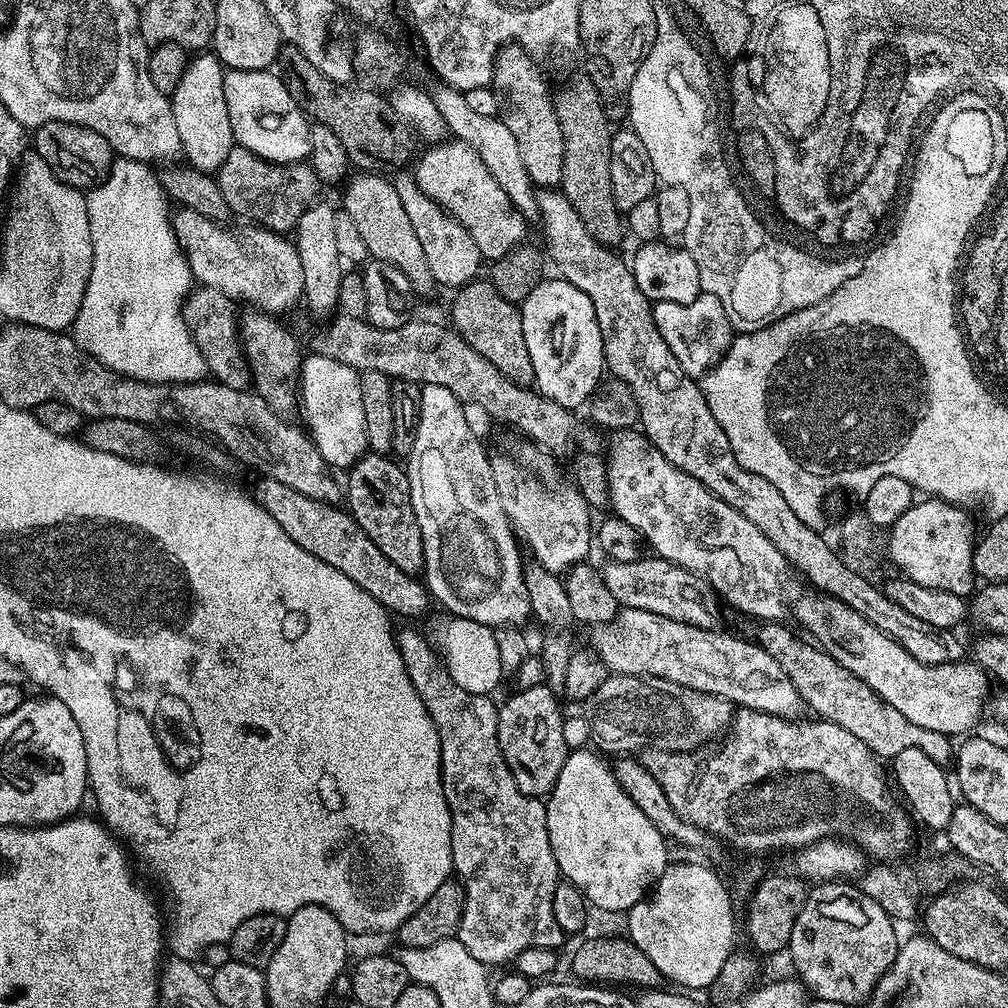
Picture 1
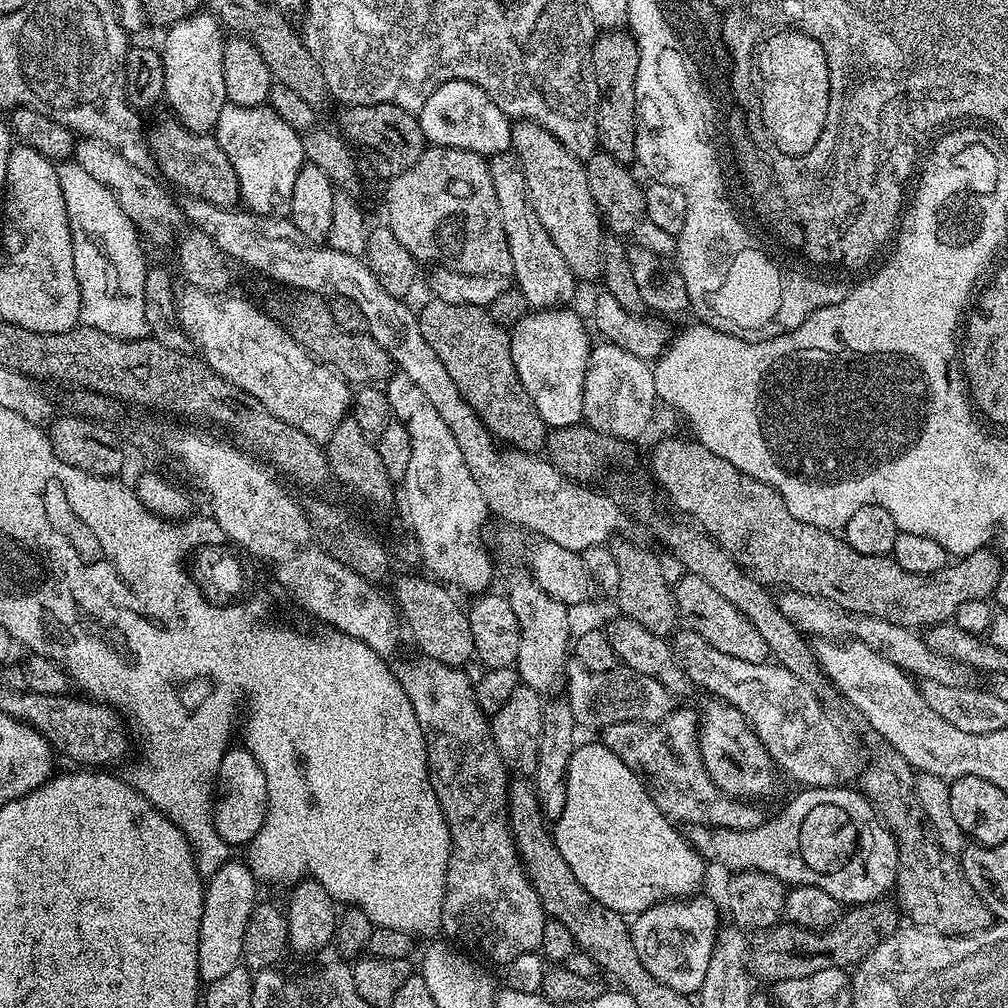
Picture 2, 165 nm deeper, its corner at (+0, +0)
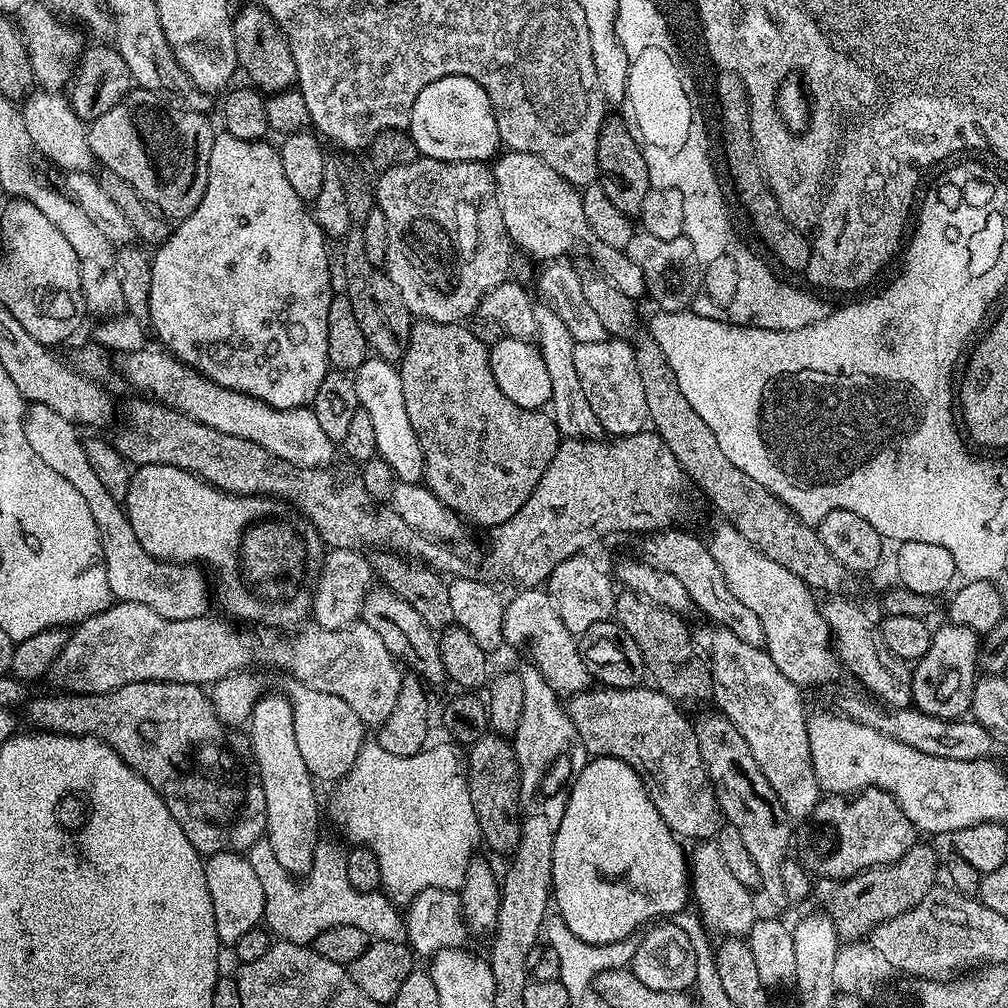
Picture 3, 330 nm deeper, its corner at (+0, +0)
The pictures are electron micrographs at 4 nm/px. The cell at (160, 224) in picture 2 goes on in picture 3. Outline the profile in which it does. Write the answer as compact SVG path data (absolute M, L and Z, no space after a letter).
M36 90L23 101L22 111L26 132L30 134L33 147L52 164L64 168L65 173L87 172L94 164L92 148L88 145L88 128L79 120L69 97L60 92Z

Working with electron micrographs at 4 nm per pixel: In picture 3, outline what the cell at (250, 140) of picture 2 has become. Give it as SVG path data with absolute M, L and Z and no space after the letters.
M223 130L217 131L212 138L210 158L208 159L208 181L206 194L202 202L190 215L184 217L171 231L168 241L155 249L156 257L151 257L150 294L148 295L148 314L150 328L156 331L161 345L172 355L177 356L183 364L188 364L218 386L253 396L255 400L266 402L272 408L290 410L306 408L318 394L322 378L330 370L328 347L326 346L326 318L330 318L330 302L334 295L332 289L332 268L328 265L328 248L323 230L313 218L309 205L298 194L282 170L282 158L277 145L264 140L243 140Z

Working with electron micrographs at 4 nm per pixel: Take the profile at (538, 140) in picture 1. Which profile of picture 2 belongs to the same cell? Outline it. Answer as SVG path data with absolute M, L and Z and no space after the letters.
M533 120L513 123L511 151L520 161L526 178L530 206L534 206L538 222L542 222L546 234L550 234L550 242L554 242L562 258L566 258L566 266L570 266L577 281L599 281L603 273L606 232L590 194L590 182L586 182L585 161L570 154L554 134L542 130Z

